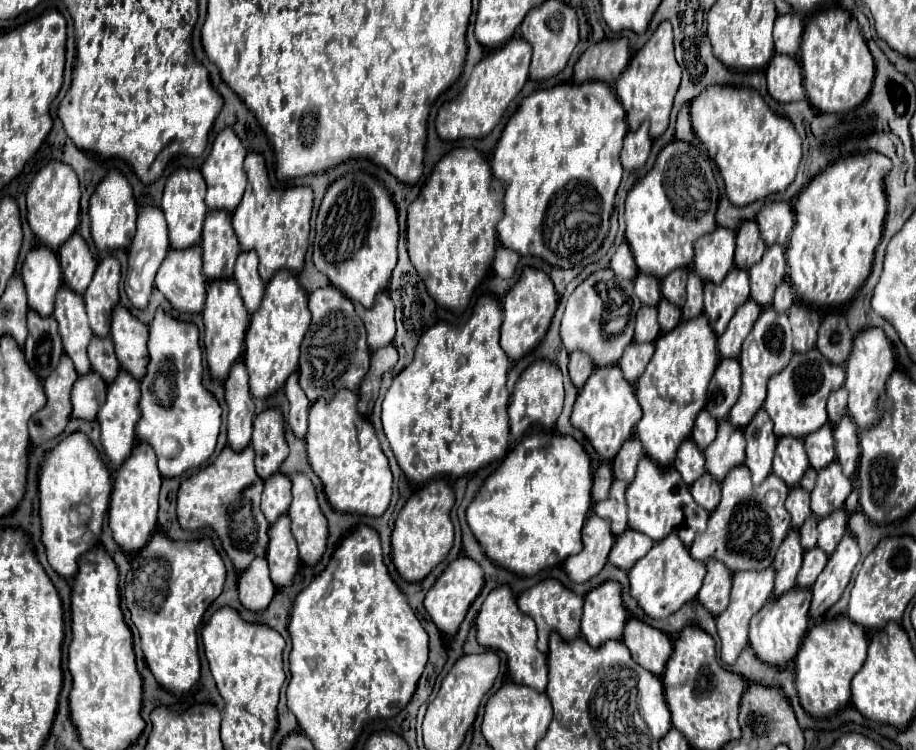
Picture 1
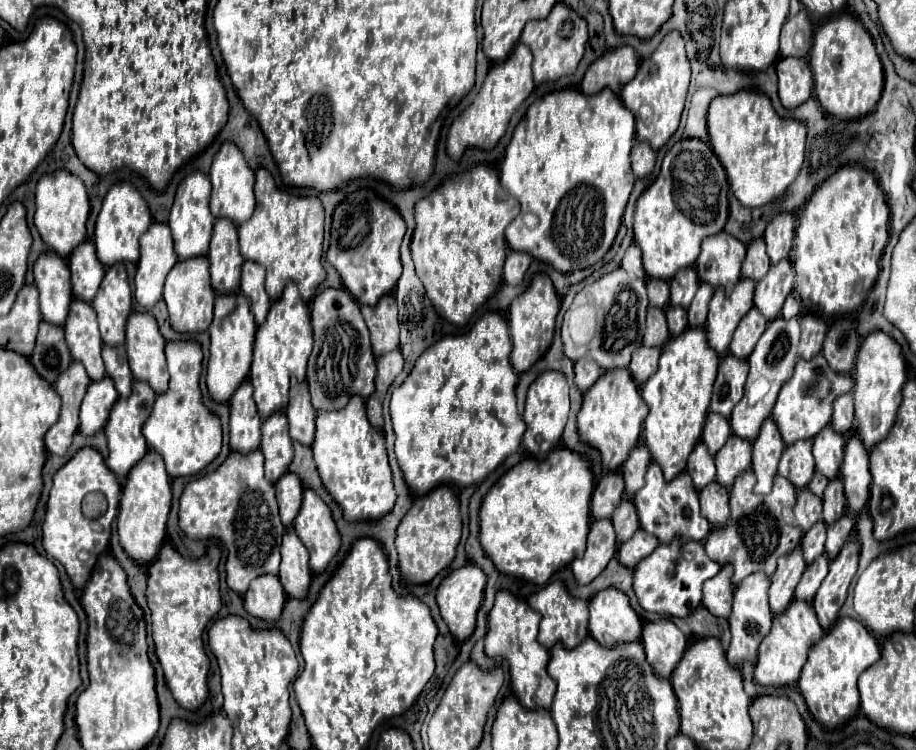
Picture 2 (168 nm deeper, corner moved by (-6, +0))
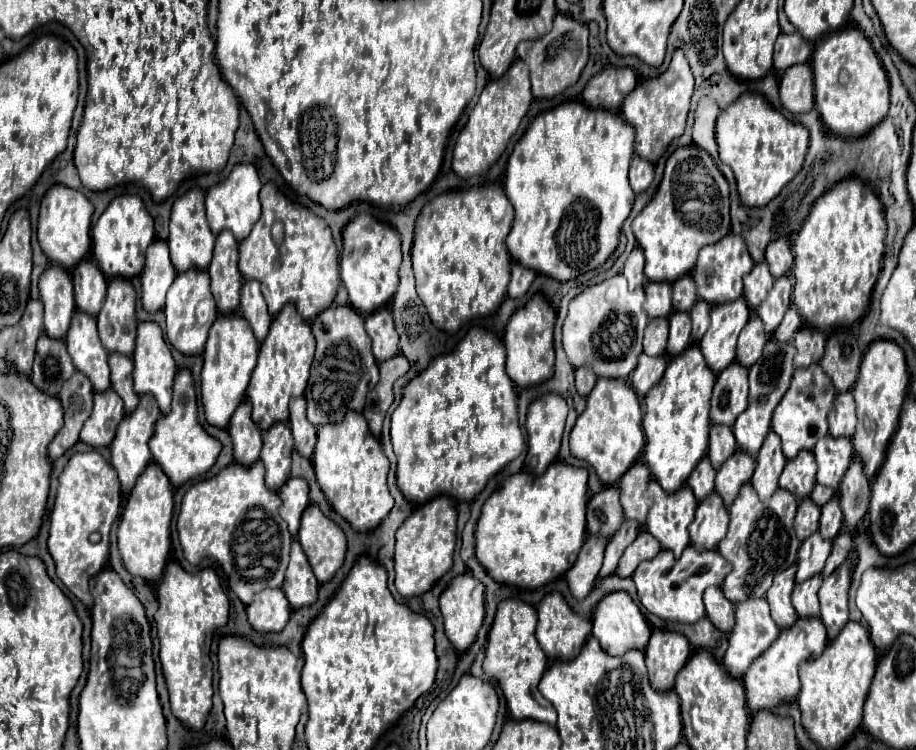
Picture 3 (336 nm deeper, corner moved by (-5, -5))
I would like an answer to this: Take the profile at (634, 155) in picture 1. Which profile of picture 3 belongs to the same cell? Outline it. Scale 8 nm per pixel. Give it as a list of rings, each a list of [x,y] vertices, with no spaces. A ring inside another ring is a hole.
[[[634,156],[628,180],[630,180],[630,186],[632,186],[632,190],[636,194],[644,192],[652,184],[652,180],[654,180],[654,166],[648,160],[644,160],[640,156]]]

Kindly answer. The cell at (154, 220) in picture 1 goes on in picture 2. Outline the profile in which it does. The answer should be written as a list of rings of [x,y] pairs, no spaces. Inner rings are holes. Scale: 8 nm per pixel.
[[[151,223],[147,235],[143,235],[135,275],[135,299],[143,309],[151,309],[161,299],[165,275],[175,263],[177,255],[167,223]]]

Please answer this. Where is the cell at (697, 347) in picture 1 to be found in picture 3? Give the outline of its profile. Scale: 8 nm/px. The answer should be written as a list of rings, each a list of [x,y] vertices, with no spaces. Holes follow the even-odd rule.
[[[692,344],[682,356],[670,360],[664,378],[646,396],[646,448],[644,460],[652,472],[652,478],[666,490],[676,492],[686,484],[686,476],[694,470],[694,464],[706,456],[708,432],[710,432],[710,396],[714,388],[714,372],[706,368],[706,360],[696,344]]]

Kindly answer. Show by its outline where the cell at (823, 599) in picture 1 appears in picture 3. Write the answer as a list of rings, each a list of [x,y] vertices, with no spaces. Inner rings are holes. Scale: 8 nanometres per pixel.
[[[842,562],[818,592],[820,618],[828,630],[828,640],[834,640],[848,622],[848,588],[850,588],[850,562]]]

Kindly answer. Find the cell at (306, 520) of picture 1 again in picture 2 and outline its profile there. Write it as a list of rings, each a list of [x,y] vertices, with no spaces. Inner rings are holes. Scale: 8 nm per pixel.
[[[305,487],[303,491],[301,511],[293,527],[311,555],[309,567],[313,569],[313,573],[321,573],[337,553],[341,541],[329,507],[309,487]]]

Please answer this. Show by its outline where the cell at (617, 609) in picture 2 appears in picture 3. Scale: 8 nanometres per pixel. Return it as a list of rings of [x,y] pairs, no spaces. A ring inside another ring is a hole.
[[[612,592],[594,610],[594,616],[592,616],[592,634],[600,640],[604,652],[608,652],[612,656],[614,654],[622,656],[624,652],[628,652],[632,648],[644,650],[646,644],[648,644],[648,638],[650,638],[652,630],[650,630],[646,618],[642,616],[638,604],[626,592]]]

